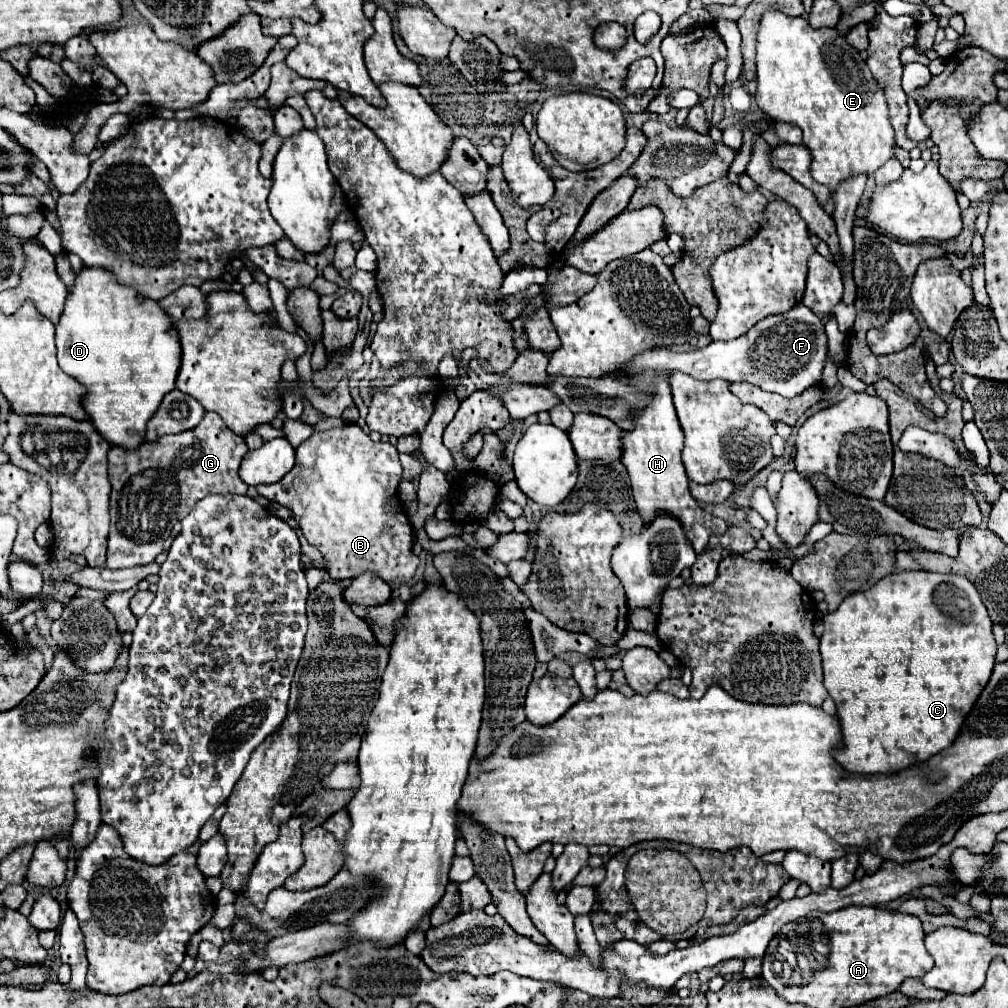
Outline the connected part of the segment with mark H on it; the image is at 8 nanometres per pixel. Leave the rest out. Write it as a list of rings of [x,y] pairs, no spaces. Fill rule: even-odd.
[[[662,378],[654,380],[654,398],[646,410],[636,414],[634,424],[636,428],[632,432],[622,432],[622,444],[624,444],[622,464],[630,474],[632,494],[644,526],[650,524],[650,520],[654,520],[658,512],[666,512],[668,516],[678,516],[678,520],[682,520],[682,528],[686,528],[686,538],[690,540],[694,552],[700,554],[706,548],[710,536],[726,532],[728,524],[716,518],[714,514],[704,512],[700,504],[690,496],[688,476],[684,472],[684,464],[680,458],[684,446],[684,432],[680,428],[672,404],[670,386],[666,380]]]

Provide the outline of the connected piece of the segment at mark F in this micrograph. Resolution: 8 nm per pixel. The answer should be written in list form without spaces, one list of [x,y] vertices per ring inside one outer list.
[[[798,304],[796,308],[784,314],[774,314],[760,320],[740,338],[728,342],[710,342],[702,350],[692,350],[684,354],[674,354],[670,348],[646,350],[644,354],[636,356],[616,376],[628,378],[628,376],[638,376],[646,370],[658,370],[658,372],[680,370],[698,380],[722,378],[728,382],[750,382],[750,384],[758,384],[762,390],[778,392],[784,398],[794,398],[806,388],[820,382],[826,356],[828,356],[828,338],[822,320],[810,308]]]

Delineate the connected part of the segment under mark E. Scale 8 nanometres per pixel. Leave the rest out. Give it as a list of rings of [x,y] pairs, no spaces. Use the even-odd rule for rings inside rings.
[[[768,10],[758,30],[758,108],[776,122],[790,122],[802,128],[804,146],[812,152],[812,178],[832,192],[840,182],[856,174],[874,174],[886,160],[894,158],[894,128],[888,120],[888,104],[884,90],[874,82],[874,76],[856,48],[832,28],[814,30],[806,18],[790,18],[778,10]]]

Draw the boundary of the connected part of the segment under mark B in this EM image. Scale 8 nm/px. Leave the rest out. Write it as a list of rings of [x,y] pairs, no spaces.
[[[346,424],[342,428],[330,428],[330,430],[324,430],[324,432],[314,432],[306,442],[302,442],[296,450],[296,464],[294,468],[276,484],[270,484],[270,486],[258,486],[258,494],[272,500],[272,502],[278,502],[280,506],[286,506],[290,512],[292,512],[292,518],[298,522],[304,538],[308,540],[308,544],[316,546],[324,560],[328,562],[328,574],[334,578],[334,580],[344,580],[344,578],[354,578],[362,572],[372,572],[376,574],[378,578],[382,578],[386,584],[390,584],[392,590],[396,590],[400,584],[406,584],[414,572],[416,572],[416,566],[418,566],[418,556],[414,554],[412,546],[414,546],[414,532],[412,532],[412,526],[410,526],[410,520],[408,520],[408,514],[406,510],[402,510],[402,504],[396,496],[398,492],[398,484],[400,484],[400,478],[402,478],[402,466],[400,466],[400,460],[398,460],[398,450],[390,444],[390,442],[372,442],[372,438],[358,426],[358,424]]]

